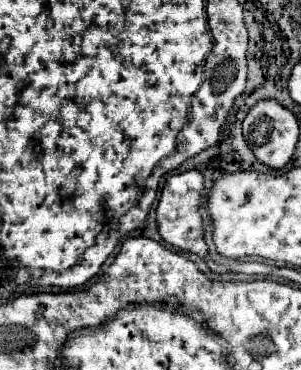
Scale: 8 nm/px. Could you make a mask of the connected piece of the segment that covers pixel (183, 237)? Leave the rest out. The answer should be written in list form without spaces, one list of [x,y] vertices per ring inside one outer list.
[[[189,170],[189,172],[169,176],[163,190],[161,190],[161,198],[159,198],[159,204],[157,204],[157,210],[155,210],[157,212],[159,234],[171,246],[175,246],[183,252],[193,252],[193,254],[201,256],[203,260],[207,260],[207,266],[213,272],[229,272],[231,268],[215,264],[207,254],[207,244],[205,244],[205,238],[203,238],[203,222],[201,222],[201,214],[199,214],[201,194],[203,194],[203,174],[201,172]]]

